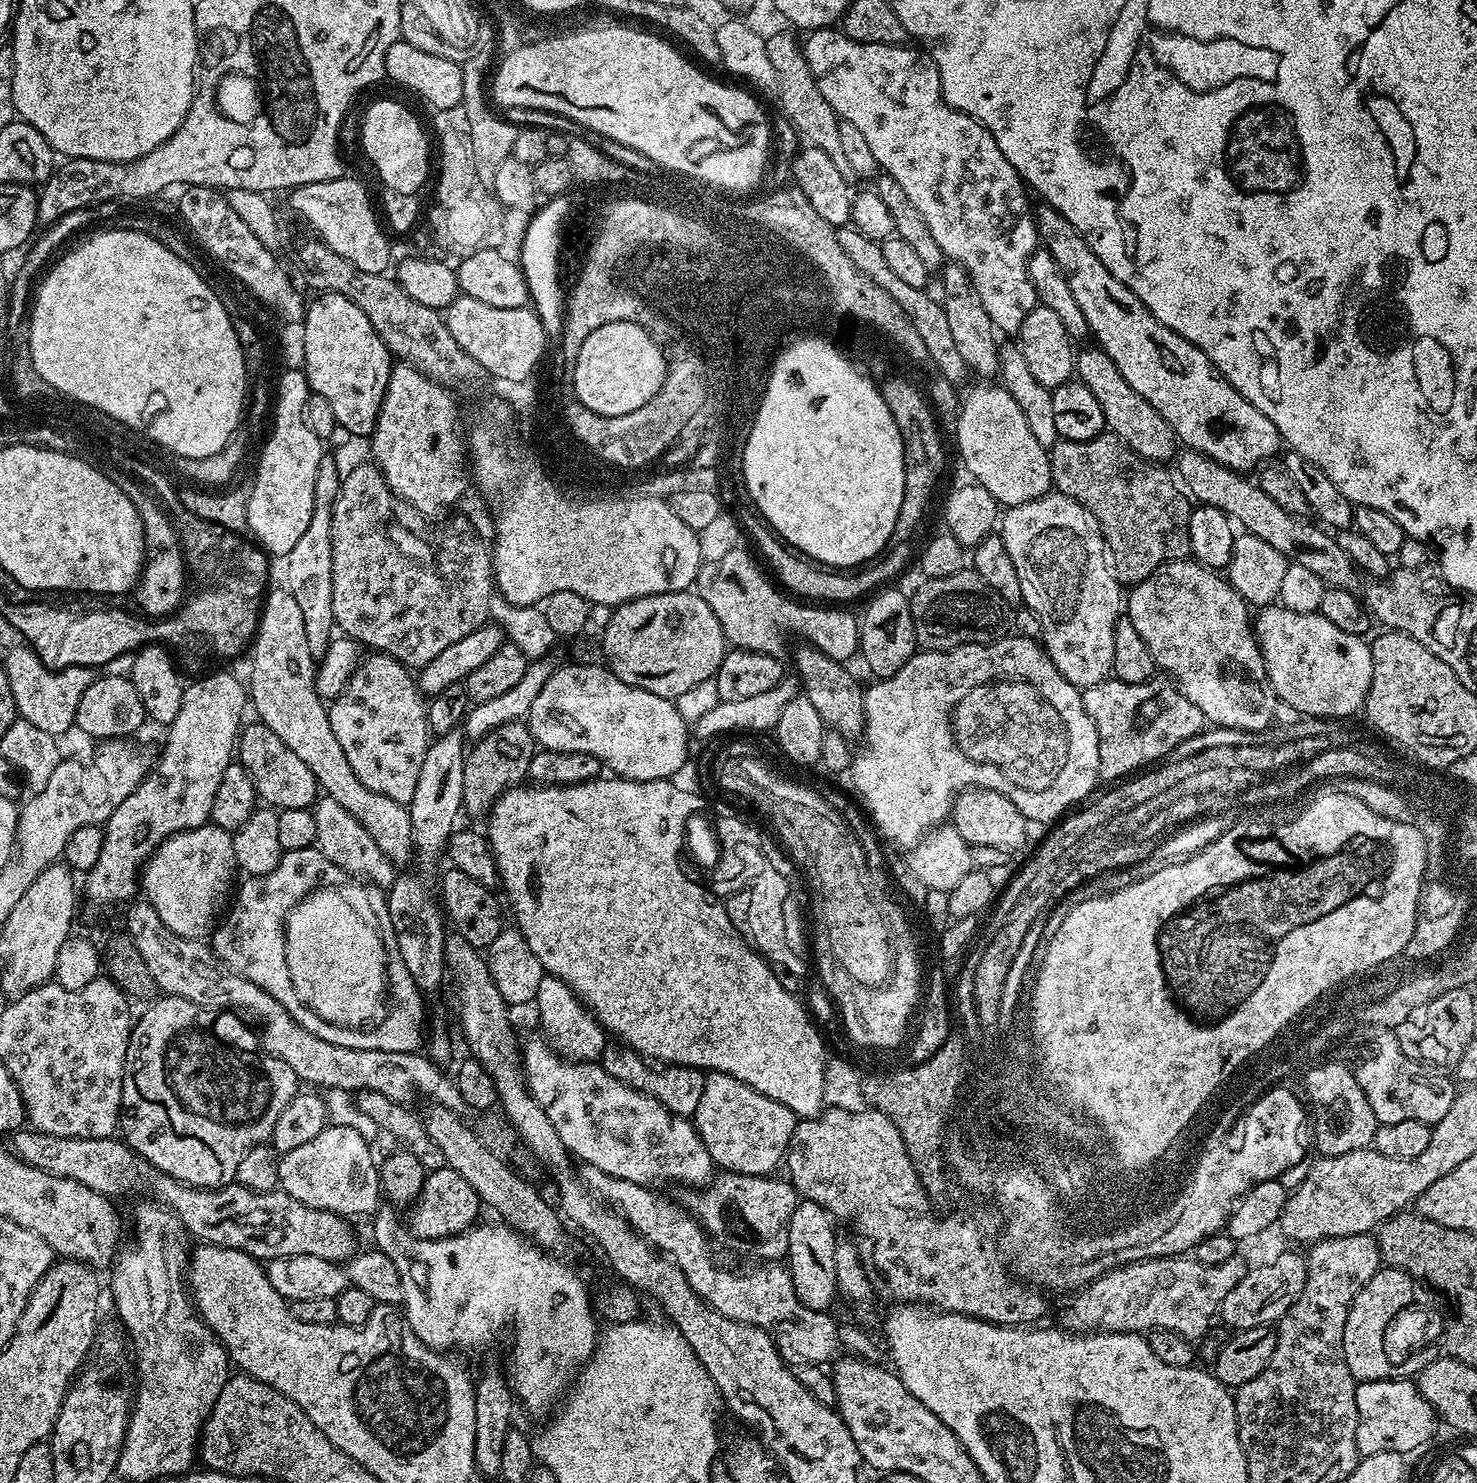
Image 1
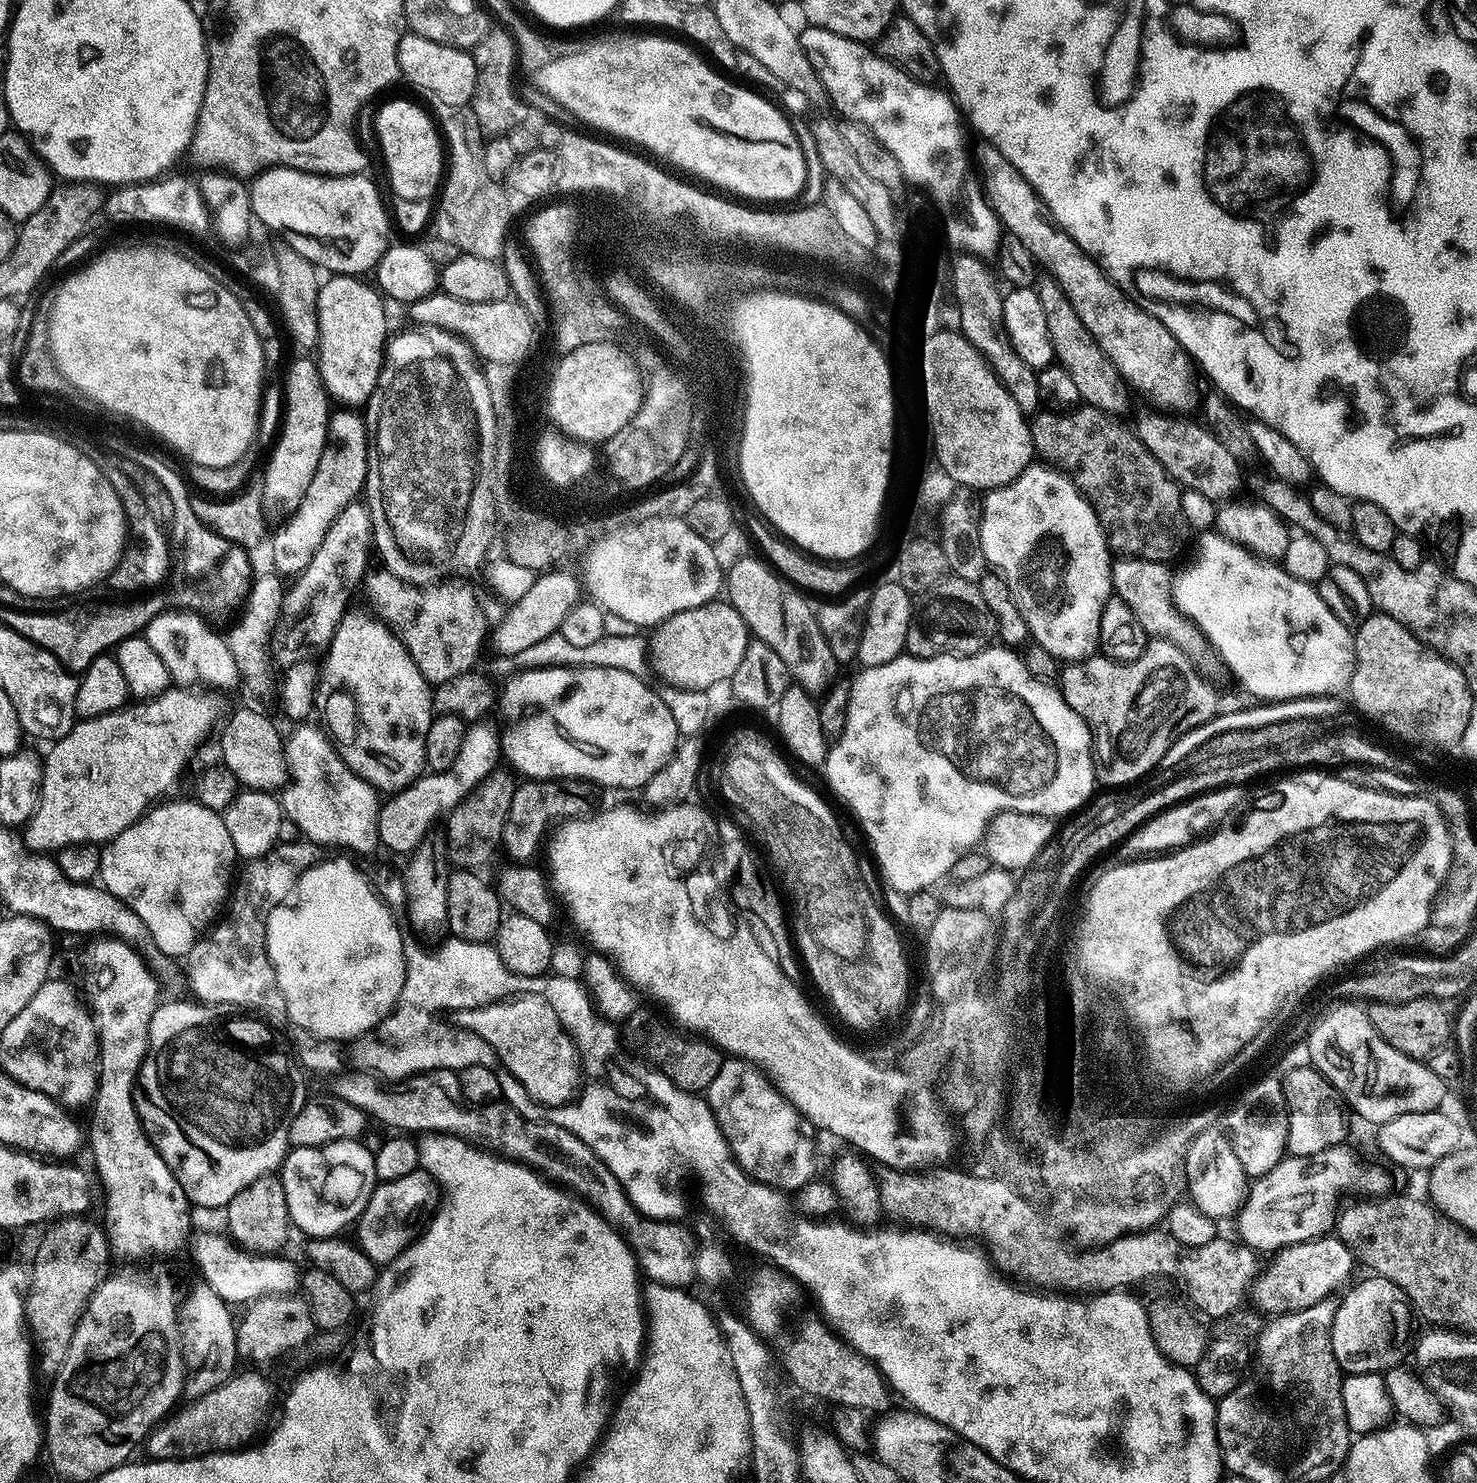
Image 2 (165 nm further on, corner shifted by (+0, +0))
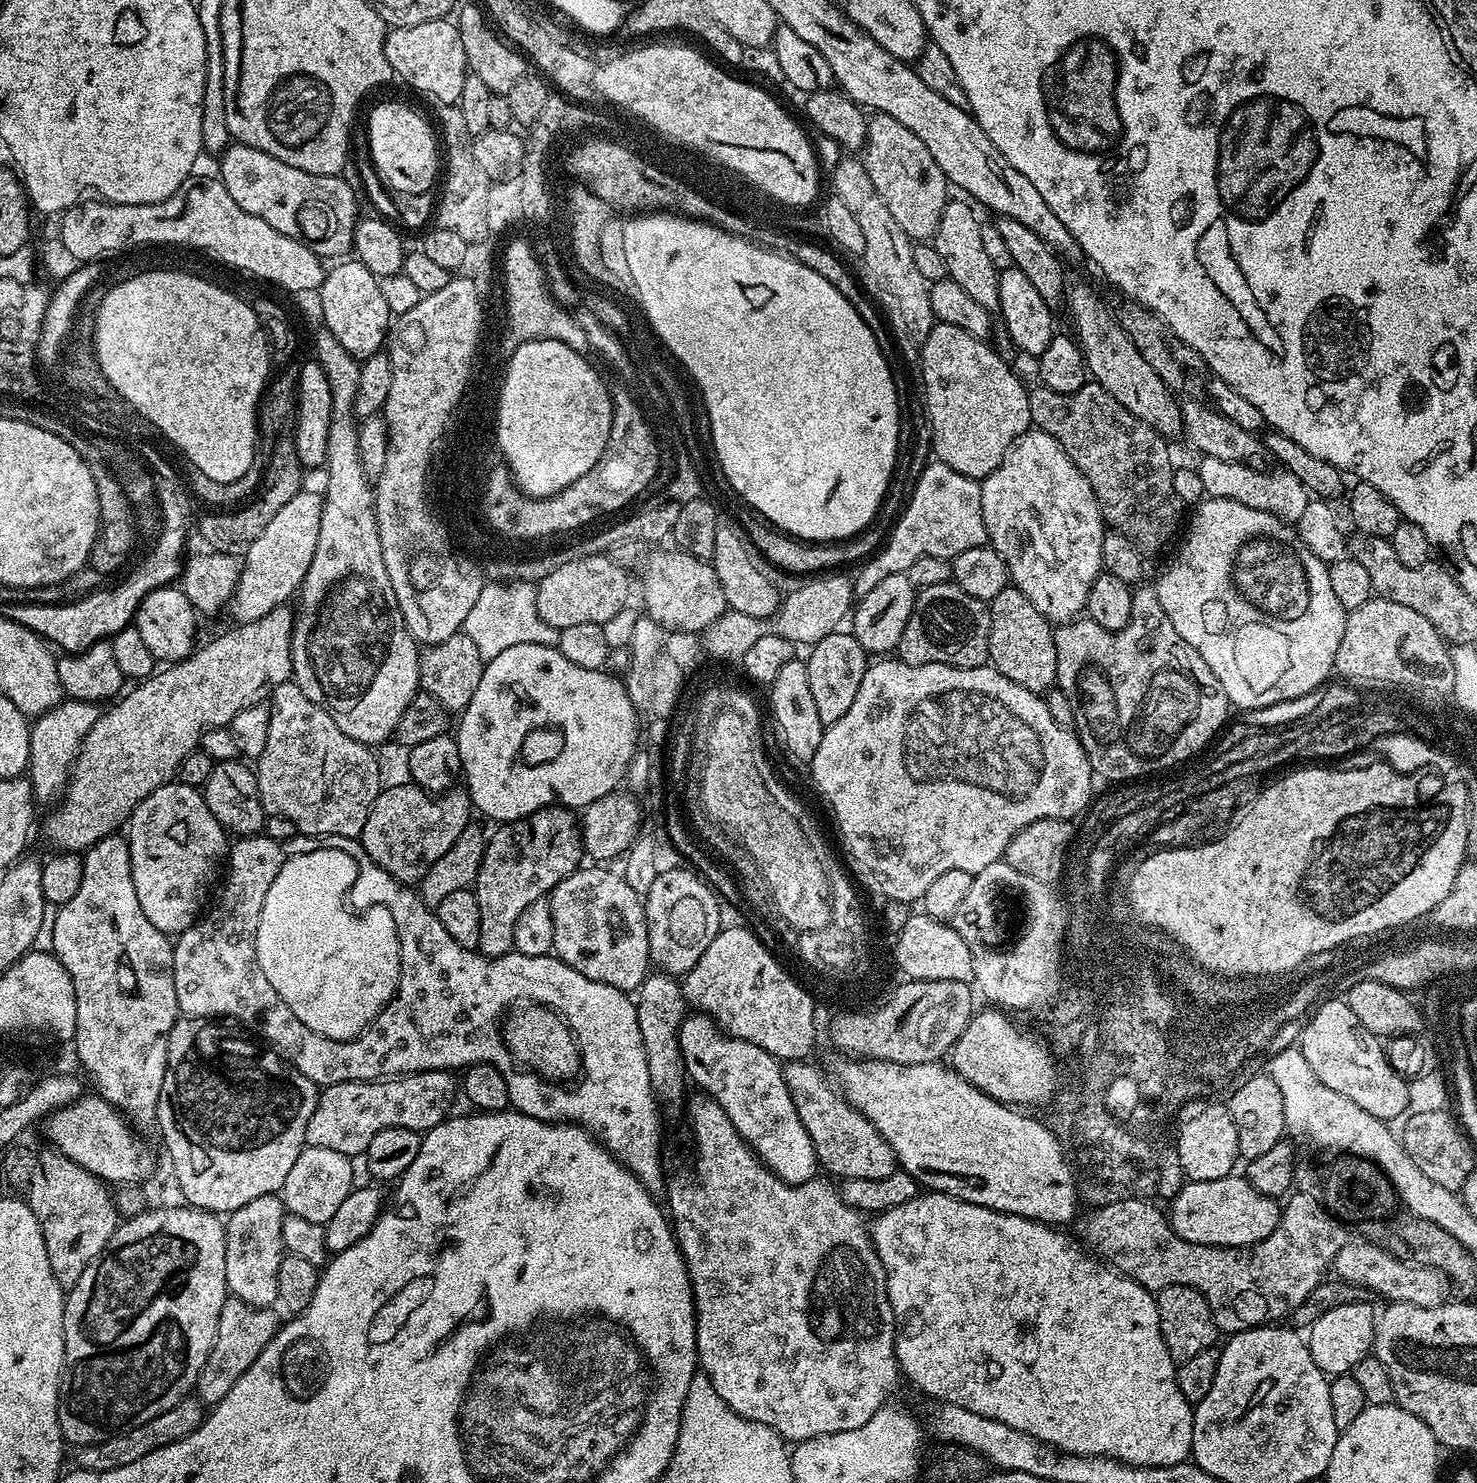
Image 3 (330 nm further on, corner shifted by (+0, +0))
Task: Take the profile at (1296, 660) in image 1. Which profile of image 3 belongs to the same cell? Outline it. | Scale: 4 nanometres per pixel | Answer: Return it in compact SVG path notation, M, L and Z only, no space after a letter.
M1205 498L1195 505L1192 521L1188 524L1188 537L1184 545L1176 552L1176 557L1168 564L1168 569L1154 580L1154 587L1158 594L1158 602L1162 602L1162 610L1174 622L1174 630L1182 634L1182 638L1210 666L1214 678L1226 690L1229 705L1237 709L1254 709L1270 707L1272 704L1284 703L1297 699L1299 696L1310 694L1321 687L1324 672L1328 672L1328 664L1333 665L1338 654L1338 642L1342 642L1342 630L1346 626L1346 613L1342 602L1334 594L1330 586L1328 565L1318 558L1318 554L1310 554L1306 542L1296 533L1295 527L1289 521L1280 520L1266 510L1254 510L1250 506L1242 506L1242 502L1234 502L1230 498Z

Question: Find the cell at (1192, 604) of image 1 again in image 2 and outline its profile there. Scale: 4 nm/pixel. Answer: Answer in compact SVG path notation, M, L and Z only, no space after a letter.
M1120 556L1112 561L1112 590L1115 596L1122 598L1130 610L1134 610L1134 618L1142 622L1144 631L1149 637L1169 640L1182 649L1189 647L1188 643L1192 639L1197 639L1198 633L1195 625L1185 619L1176 609L1176 604L1172 601L1172 578L1173 573L1168 572L1169 565L1159 560L1140 560L1136 556Z

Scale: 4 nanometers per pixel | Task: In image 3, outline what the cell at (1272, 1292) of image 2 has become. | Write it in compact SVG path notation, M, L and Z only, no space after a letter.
M1352 1238L1336 1255L1335 1279L1345 1280L1354 1286L1371 1290L1373 1297L1381 1296L1384 1302L1413 1304L1423 1308L1442 1306L1449 1299L1448 1284L1443 1272L1437 1268L1425 1268L1423 1264L1411 1263L1396 1255L1395 1251L1379 1248L1371 1239Z

